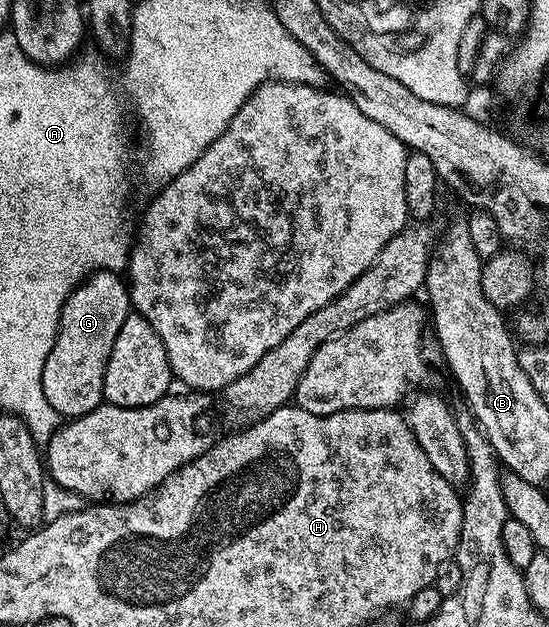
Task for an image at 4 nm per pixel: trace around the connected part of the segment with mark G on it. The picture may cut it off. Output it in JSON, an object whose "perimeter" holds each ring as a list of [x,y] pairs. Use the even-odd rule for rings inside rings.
{"perimeter":[[[99,270],[81,282],[62,305],[58,335],[48,360],[44,360],[42,383],[44,396],[52,408],[66,420],[79,418],[103,405],[104,372],[116,332],[132,312],[130,291],[113,270]]]}

